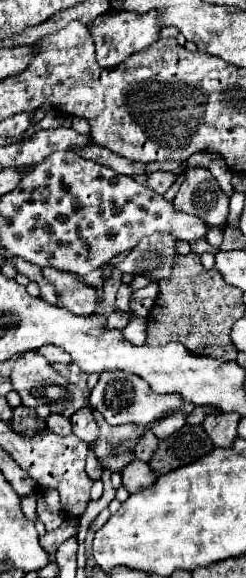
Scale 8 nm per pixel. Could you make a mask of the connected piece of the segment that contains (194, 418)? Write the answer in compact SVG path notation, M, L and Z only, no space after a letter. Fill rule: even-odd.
M197 406L189 416L187 416L187 424L201 424L205 420L205 416L213 414L215 410L209 410L209 408L203 408L203 406Z

